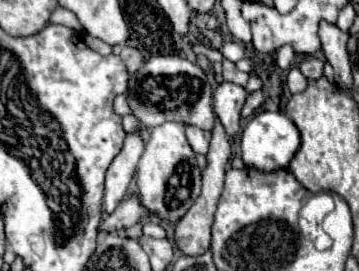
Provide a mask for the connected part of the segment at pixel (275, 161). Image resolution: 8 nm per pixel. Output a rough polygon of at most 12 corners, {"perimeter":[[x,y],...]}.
{"perimeter":[[258,113],[242,133],[248,167],[288,167],[300,147],[292,119]]}

